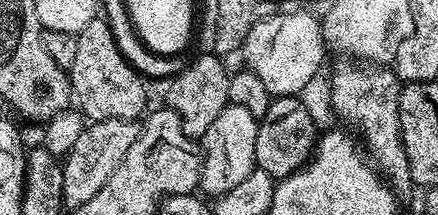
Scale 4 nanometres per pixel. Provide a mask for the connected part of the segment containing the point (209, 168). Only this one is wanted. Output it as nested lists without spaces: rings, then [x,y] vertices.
[[[229,103],[226,109],[222,109],[222,113],[218,113],[217,119],[210,124],[210,129],[206,129],[202,137],[199,190],[205,196],[222,196],[234,189],[238,181],[250,177],[250,173],[257,170],[254,137],[258,137],[258,120],[242,105]]]

